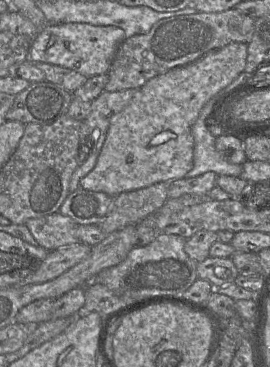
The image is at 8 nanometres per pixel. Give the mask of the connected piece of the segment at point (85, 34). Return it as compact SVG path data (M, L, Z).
M45 23L30 47L29 60L62 66L87 78L108 72L119 45L126 39L124 30L115 26L88 23Z

